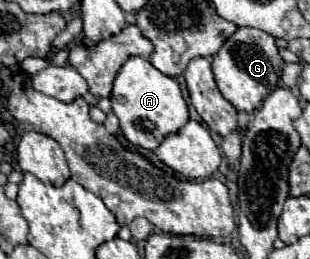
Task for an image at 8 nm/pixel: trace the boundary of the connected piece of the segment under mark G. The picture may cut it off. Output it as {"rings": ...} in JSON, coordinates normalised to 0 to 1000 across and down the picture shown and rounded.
{"rings":[[[768,108],[723,178],[684,216],[684,278],[716,371],[768,425],[813,440],[845,386],[897,332],[916,232],[897,208],[884,147],[826,108]]]}

